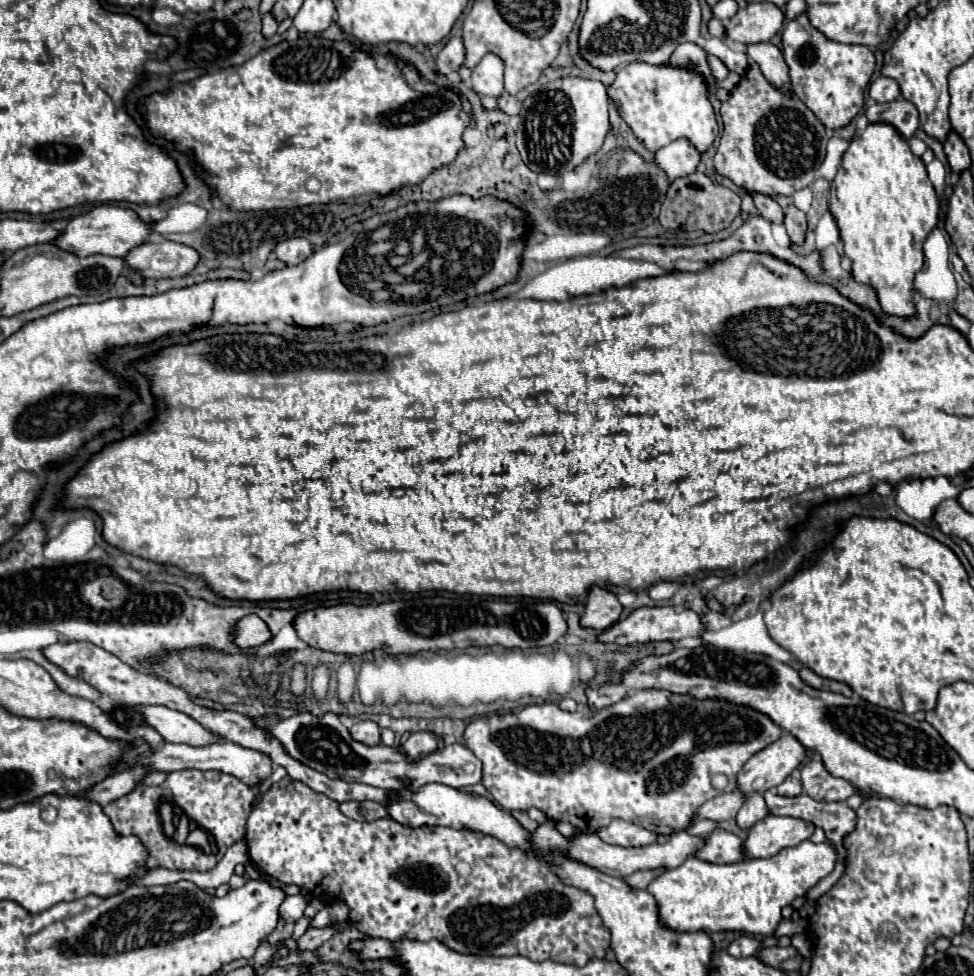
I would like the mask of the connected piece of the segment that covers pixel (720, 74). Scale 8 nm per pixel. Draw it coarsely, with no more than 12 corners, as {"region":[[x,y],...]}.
{"region":[[708,55],[708,63],[718,83],[728,77],[728,69],[720,59]]}

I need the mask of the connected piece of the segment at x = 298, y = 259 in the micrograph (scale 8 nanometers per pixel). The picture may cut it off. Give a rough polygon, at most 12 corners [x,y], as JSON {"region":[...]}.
{"region":[[286,239],[274,253],[286,265],[312,255],[308,239]]}

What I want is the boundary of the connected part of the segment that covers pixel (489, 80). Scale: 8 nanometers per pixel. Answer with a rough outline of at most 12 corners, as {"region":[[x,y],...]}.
{"region":[[488,53],[472,71],[478,95],[500,97],[504,63]]}

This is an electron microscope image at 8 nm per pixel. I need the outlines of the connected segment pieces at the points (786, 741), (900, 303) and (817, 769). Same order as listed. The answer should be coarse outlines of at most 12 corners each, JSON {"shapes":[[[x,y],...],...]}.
{"shapes":[[[780,737],[746,761],[736,789],[778,787],[804,757],[796,737]],[[892,125],[830,185],[844,257],[884,313],[916,315],[940,203]],[[822,761],[802,767],[804,791],[816,801],[846,801],[860,789],[832,777]]]}

